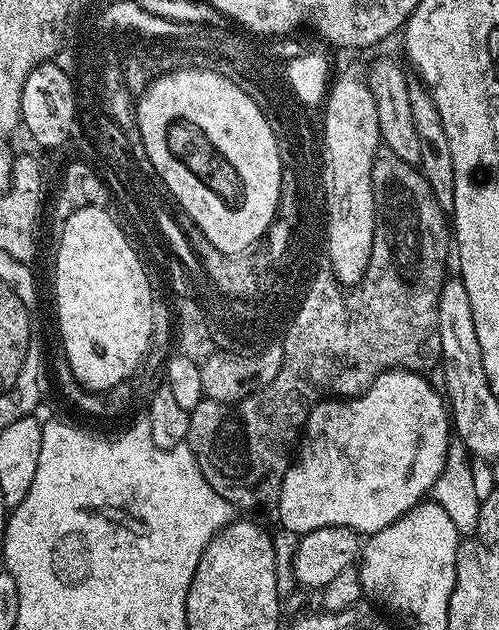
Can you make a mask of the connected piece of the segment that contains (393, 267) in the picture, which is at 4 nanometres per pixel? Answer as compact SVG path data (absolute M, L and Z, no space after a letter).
M379 145L374 157L374 167L372 168L372 184L374 185L374 204L377 206L376 228L374 229L374 239L372 240L372 256L368 260L368 268L362 281L356 286L343 288L333 273L321 272L317 274L311 282L309 289L304 294L292 318L284 331L282 363L280 372L276 372L276 380L268 384L263 390L257 390L254 394L242 398L239 402L217 402L211 398L203 397L200 404L190 411L190 423L188 424L188 436L185 445L196 456L196 464L200 472L204 472L204 480L224 496L224 500L234 507L235 511L242 510L270 510L273 511L280 500L282 491L282 481L286 475L292 461L292 455L296 450L296 443L299 441L302 428L306 425L306 418L312 412L312 408L318 402L327 400L341 400L352 398L362 394L380 375L386 374L389 370L413 370L415 372L430 372L434 365L442 362L442 345L440 344L440 334L438 328L438 301L440 300L440 288L448 277L446 271L446 257L452 254L452 226L448 221L447 211L440 208L428 180L422 175L418 166L408 164L396 152L392 152L386 145Z

